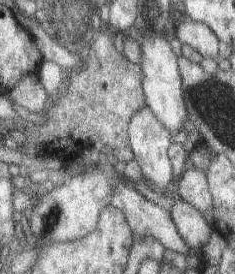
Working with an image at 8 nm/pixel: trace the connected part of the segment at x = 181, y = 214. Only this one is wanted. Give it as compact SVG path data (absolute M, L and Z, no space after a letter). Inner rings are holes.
M176 201L170 215L178 227L180 237L184 239L184 243L188 243L188 247L202 249L204 245L208 245L212 223L208 223L208 219L196 207L186 201Z

